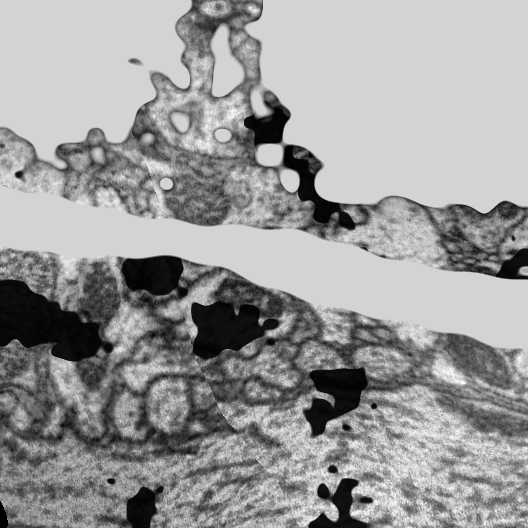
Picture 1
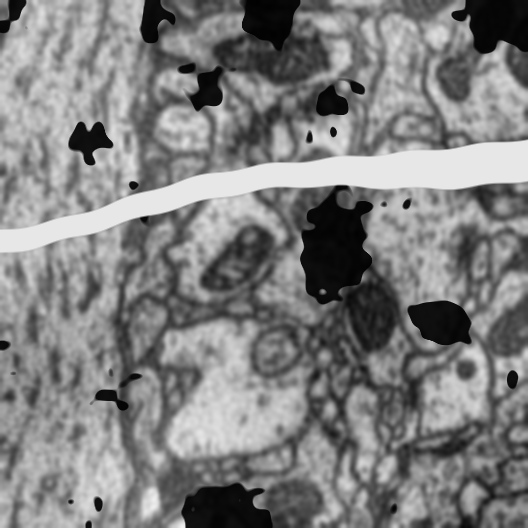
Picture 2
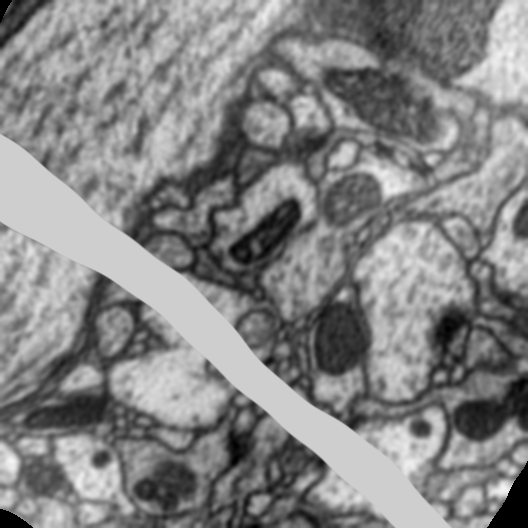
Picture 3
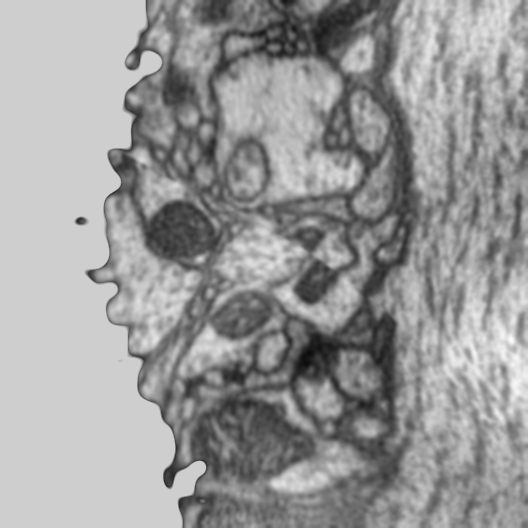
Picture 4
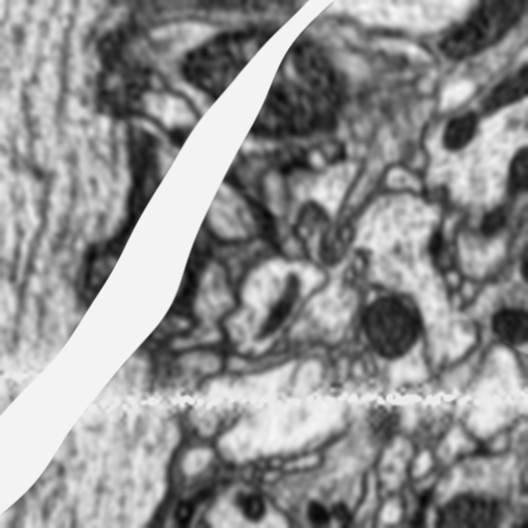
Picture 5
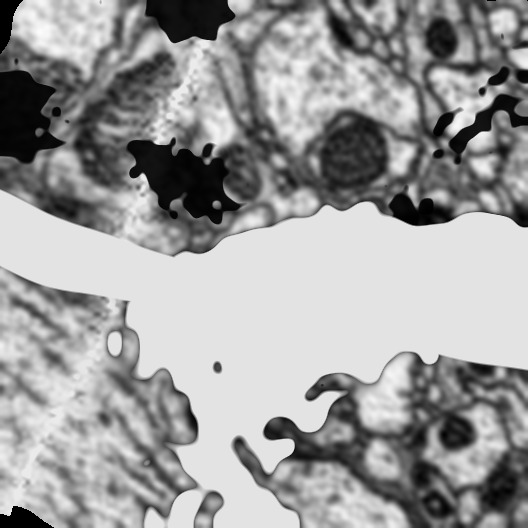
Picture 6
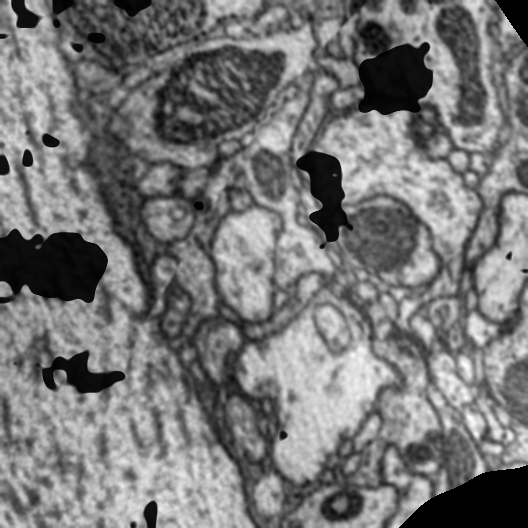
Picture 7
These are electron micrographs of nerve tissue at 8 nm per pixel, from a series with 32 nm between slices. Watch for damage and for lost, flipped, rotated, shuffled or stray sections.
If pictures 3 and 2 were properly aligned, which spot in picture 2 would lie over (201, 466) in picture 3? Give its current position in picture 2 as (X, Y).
(314, 473)

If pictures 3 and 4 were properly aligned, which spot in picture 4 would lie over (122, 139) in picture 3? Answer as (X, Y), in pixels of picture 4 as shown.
(442, 260)

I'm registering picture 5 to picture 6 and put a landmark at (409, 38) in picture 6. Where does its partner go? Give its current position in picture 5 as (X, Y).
(483, 299)

